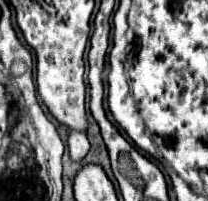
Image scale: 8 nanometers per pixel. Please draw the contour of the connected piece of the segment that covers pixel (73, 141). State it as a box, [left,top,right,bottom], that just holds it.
[68,130,90,160]

